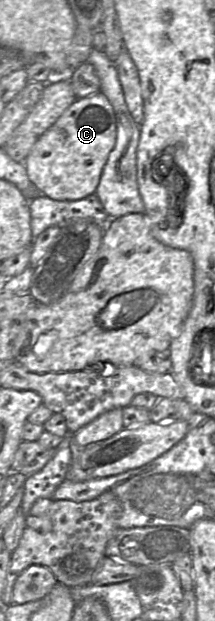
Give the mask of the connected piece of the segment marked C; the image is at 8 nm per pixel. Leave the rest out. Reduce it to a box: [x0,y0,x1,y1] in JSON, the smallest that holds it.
[25,91,116,200]

